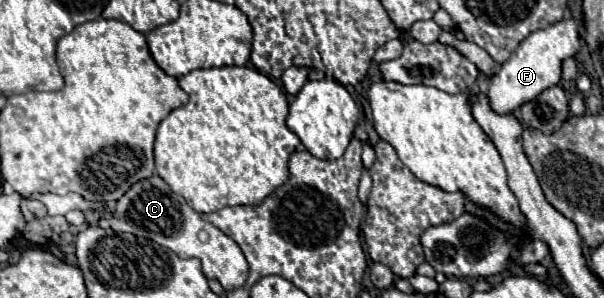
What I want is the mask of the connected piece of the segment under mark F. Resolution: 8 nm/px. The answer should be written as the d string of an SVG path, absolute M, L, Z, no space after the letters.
M573 18L555 22L543 30L531 32L521 44L519 48L509 56L509 60L501 66L501 70L489 80L489 100L491 100L491 108L497 114L509 114L515 108L519 108L521 104L537 98L543 90L557 86L561 82L561 64L565 58L573 58L579 48L579 26Z

